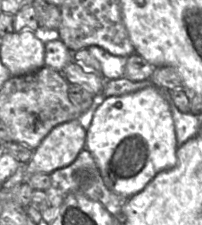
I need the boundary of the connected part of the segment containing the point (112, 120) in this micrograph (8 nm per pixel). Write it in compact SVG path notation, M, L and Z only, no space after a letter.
M155 85L98 101L86 133L85 148L94 157L107 188L124 198L142 191L159 173L177 163L177 138L170 103Z

